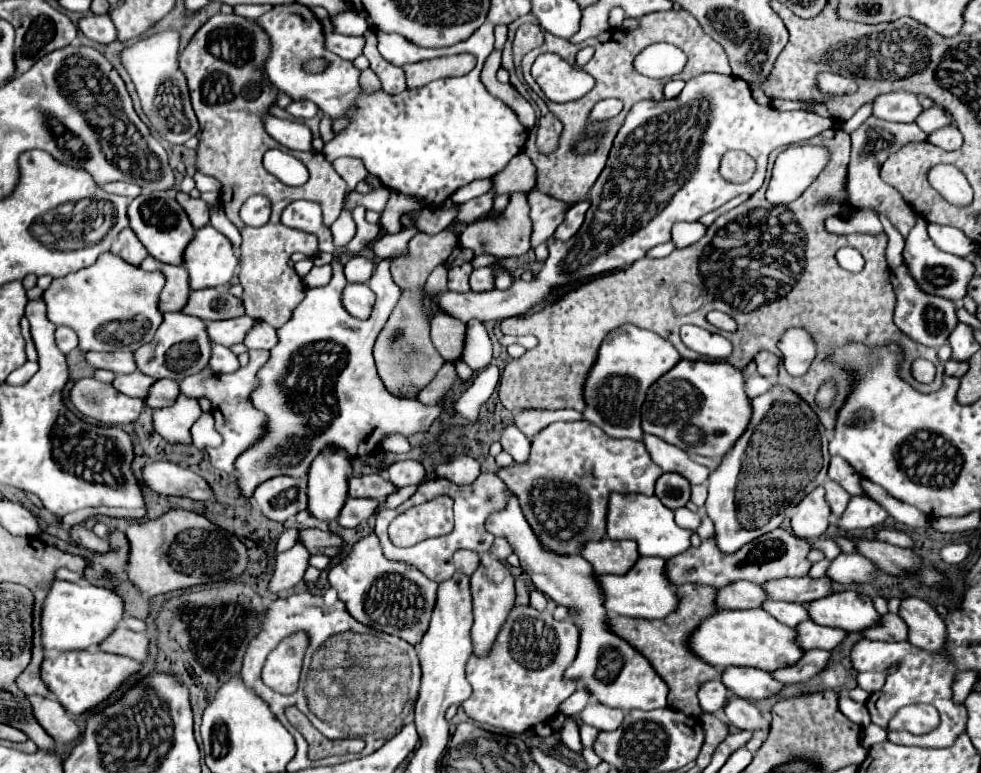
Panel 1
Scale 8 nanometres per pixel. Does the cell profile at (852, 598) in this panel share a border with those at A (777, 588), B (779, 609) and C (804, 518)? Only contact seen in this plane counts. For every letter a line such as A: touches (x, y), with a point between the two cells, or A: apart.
A: touches (820, 597)
B: touches (808, 611)
C: apart

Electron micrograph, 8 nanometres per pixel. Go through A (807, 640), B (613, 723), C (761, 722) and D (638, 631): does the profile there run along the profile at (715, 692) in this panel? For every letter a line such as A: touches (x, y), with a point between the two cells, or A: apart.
A: apart
B: apart
C: touches (727, 702)
D: touches (700, 688)

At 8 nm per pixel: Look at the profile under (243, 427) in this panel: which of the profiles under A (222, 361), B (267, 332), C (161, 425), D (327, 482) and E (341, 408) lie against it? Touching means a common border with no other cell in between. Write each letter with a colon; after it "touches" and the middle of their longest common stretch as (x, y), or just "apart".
A: touches (221, 373)
B: touches (259, 349)
C: touches (188, 396)
D: apart
E: touches (256, 409)

